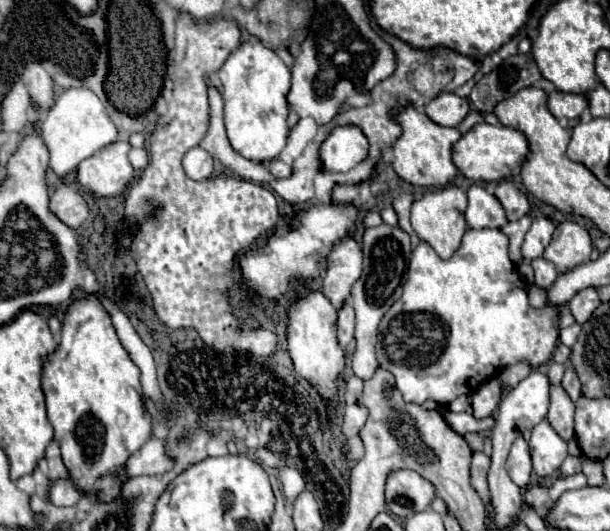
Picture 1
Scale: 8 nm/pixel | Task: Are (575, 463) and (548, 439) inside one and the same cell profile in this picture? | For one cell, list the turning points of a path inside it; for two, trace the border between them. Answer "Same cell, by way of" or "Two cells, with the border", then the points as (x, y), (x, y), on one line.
Two cells, with the border (556, 476), (560, 470), (560, 467), (562, 466), (562, 463), (566, 460), (566, 457), (568, 457), (569, 455)

